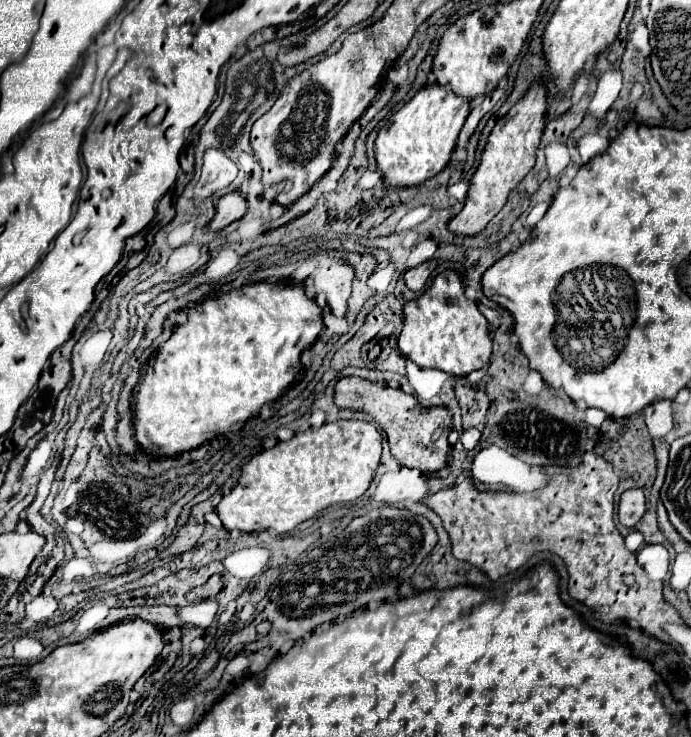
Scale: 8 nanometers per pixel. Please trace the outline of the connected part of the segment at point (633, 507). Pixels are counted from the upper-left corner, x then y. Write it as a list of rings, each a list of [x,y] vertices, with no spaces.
[[[633,488],[633,490],[623,492],[619,500],[619,510],[617,510],[619,522],[627,528],[633,528],[641,520],[643,514],[645,514],[643,488]]]

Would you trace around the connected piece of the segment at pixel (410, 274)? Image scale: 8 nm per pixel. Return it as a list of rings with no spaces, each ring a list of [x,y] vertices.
[[[427,260],[427,262],[423,262],[423,264],[419,264],[419,266],[411,268],[411,270],[407,270],[407,272],[403,274],[405,286],[407,286],[409,290],[421,290],[421,288],[425,286],[427,278],[431,276],[431,272],[435,270],[435,266],[437,266],[435,260]]]

